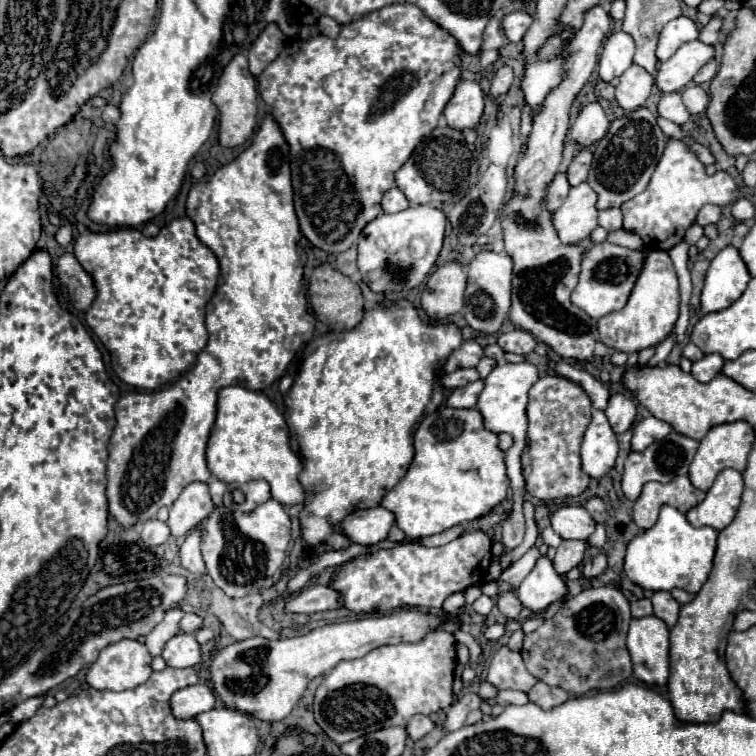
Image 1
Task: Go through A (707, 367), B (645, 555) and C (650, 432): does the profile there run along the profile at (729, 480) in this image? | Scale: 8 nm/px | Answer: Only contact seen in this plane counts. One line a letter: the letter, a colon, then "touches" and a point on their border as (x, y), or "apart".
A: apart
B: touches (699, 526)
C: apart

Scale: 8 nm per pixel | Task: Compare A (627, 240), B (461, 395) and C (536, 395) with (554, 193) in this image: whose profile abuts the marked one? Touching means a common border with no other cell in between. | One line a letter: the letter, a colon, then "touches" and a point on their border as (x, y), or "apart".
A: apart
B: apart
C: apart

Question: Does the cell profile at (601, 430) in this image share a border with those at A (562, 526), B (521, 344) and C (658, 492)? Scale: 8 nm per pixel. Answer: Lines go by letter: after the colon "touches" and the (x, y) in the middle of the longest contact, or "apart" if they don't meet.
A: apart
B: apart
C: apart

